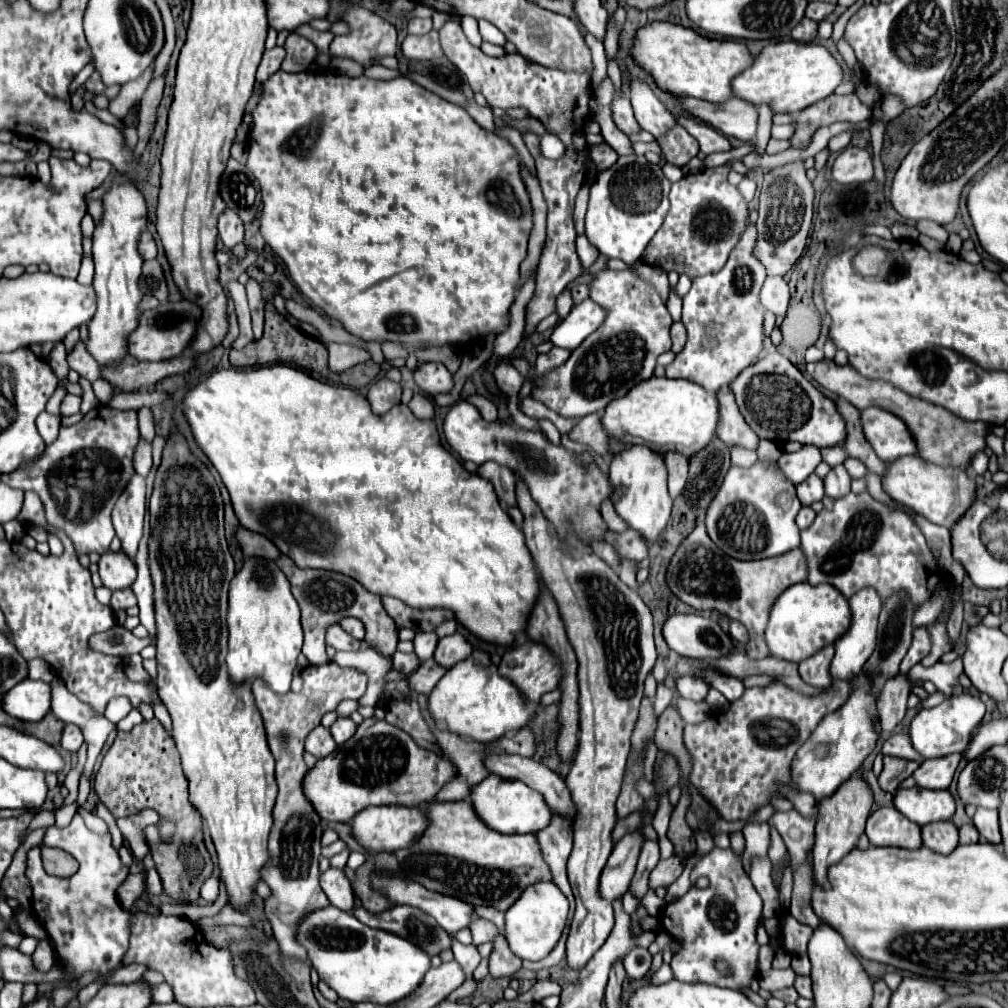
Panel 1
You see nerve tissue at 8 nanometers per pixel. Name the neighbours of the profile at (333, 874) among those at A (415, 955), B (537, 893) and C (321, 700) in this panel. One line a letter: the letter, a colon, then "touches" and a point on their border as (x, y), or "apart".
A: touches (340, 908)
B: apart
C: touches (322, 889)

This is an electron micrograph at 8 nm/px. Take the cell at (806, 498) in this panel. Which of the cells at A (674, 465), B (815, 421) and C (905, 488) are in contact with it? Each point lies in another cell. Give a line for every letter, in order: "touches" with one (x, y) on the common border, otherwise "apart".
A: apart
B: apart
C: apart

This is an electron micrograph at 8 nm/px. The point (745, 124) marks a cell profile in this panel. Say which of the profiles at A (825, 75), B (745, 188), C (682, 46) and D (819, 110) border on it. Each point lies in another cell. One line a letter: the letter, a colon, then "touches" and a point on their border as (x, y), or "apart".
A: touches (747, 100)
B: apart
C: touches (706, 100)
D: apart

